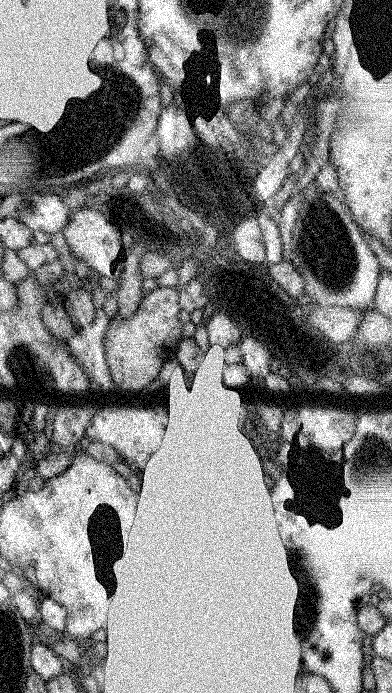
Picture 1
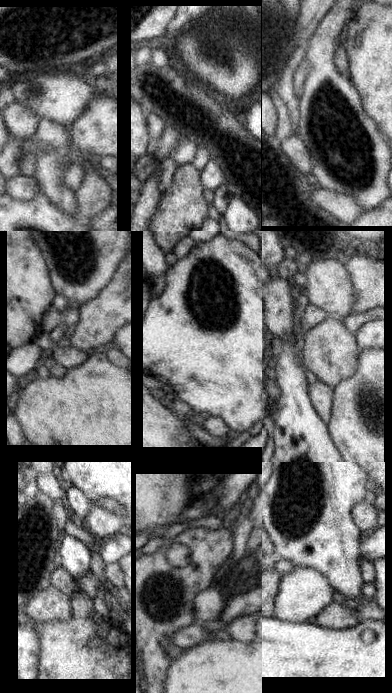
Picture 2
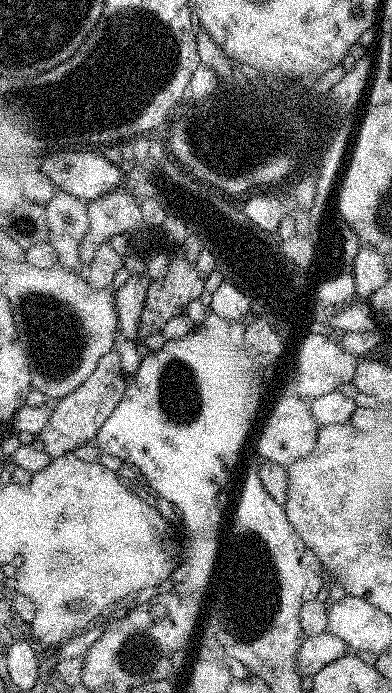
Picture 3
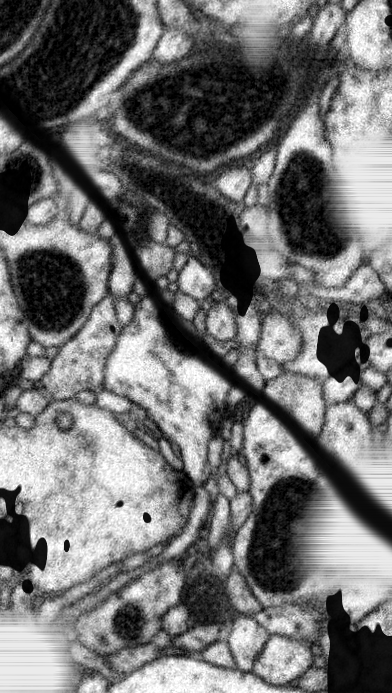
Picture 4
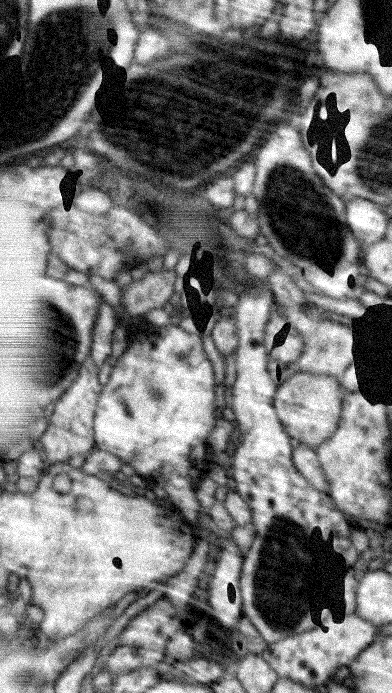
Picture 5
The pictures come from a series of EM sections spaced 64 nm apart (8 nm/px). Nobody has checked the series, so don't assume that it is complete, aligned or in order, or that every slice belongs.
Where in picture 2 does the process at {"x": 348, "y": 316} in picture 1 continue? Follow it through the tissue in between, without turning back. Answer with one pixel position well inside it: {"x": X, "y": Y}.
{"x": 343, "y": 209}

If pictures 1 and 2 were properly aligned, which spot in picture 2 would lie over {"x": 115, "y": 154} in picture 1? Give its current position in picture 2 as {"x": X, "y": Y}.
{"x": 146, "y": 25}

